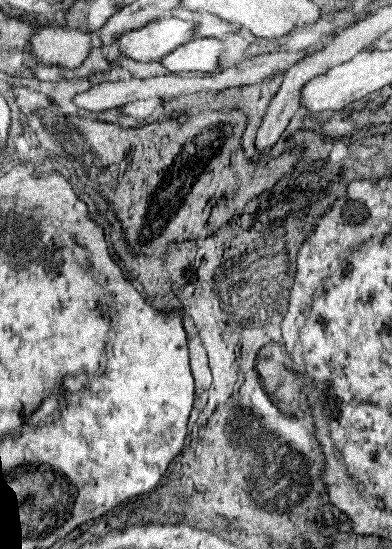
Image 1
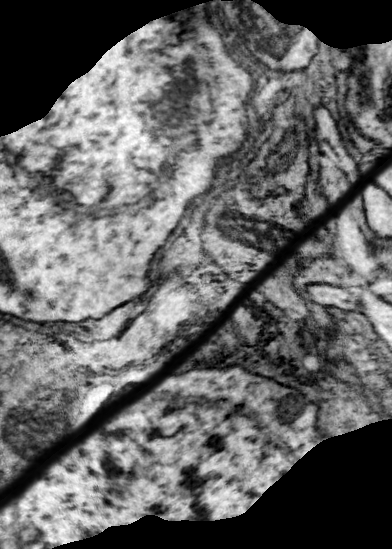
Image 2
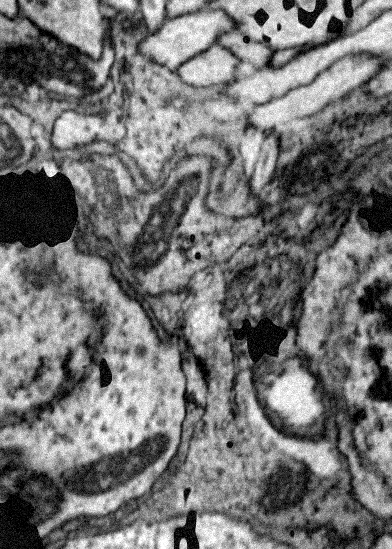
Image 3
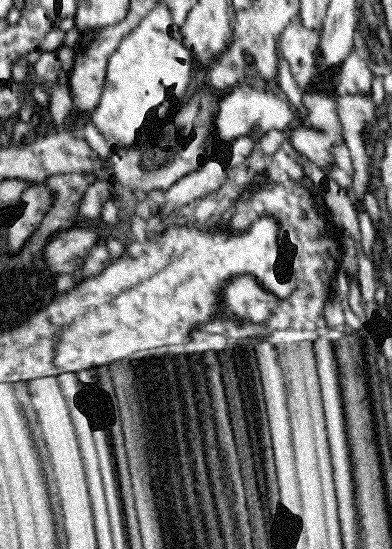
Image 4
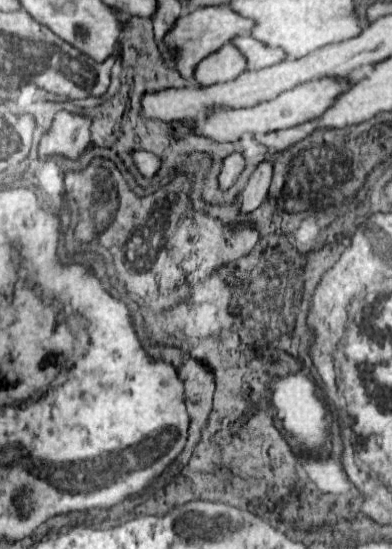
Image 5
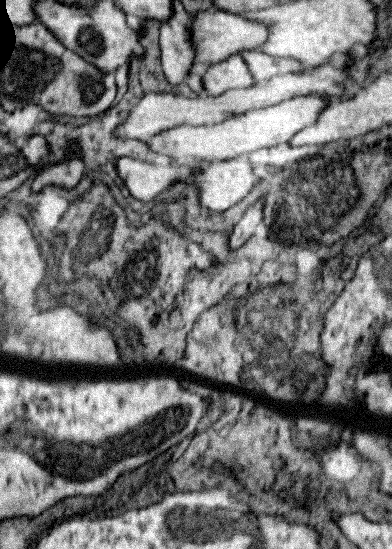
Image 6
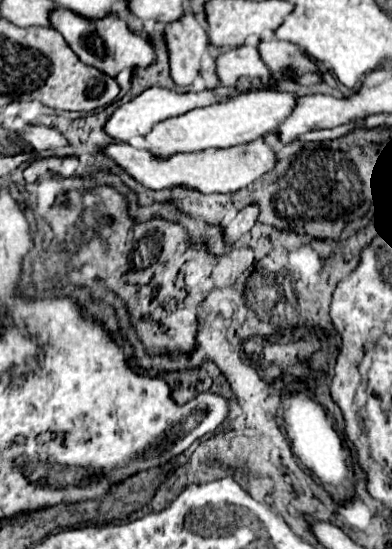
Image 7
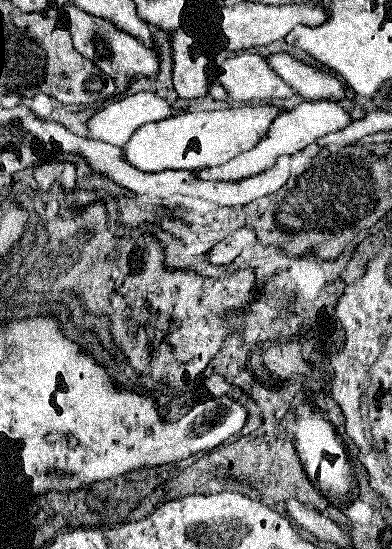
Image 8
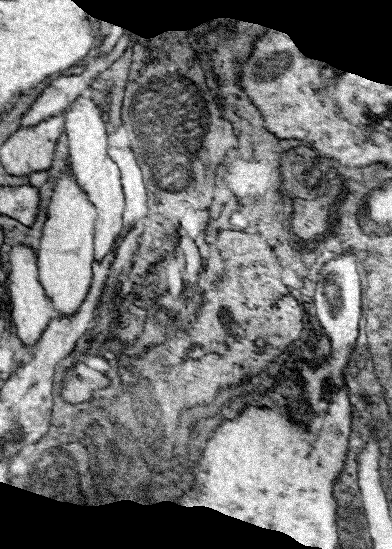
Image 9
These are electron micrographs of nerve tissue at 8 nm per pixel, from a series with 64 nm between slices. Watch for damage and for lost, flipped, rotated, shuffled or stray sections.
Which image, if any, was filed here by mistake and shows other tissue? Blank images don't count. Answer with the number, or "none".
4

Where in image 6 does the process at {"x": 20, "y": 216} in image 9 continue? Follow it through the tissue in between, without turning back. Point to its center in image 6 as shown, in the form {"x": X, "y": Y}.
{"x": 178, "y": 52}

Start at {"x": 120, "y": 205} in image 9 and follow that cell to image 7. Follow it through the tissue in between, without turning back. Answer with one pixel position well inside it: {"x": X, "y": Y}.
{"x": 386, "y": 90}

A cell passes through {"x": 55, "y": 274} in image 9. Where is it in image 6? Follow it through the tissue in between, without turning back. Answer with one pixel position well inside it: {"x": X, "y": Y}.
{"x": 260, "y": 129}

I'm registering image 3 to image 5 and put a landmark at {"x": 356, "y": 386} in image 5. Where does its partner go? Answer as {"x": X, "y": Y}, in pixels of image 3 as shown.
{"x": 366, "y": 376}

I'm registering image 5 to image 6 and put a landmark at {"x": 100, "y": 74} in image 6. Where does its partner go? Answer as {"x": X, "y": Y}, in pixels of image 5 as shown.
{"x": 98, "y": 68}

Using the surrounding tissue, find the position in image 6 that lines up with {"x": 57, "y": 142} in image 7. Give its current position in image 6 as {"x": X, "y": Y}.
{"x": 60, "y": 159}

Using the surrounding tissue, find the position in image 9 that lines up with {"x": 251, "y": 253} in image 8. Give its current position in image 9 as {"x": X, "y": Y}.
{"x": 192, "y": 222}

